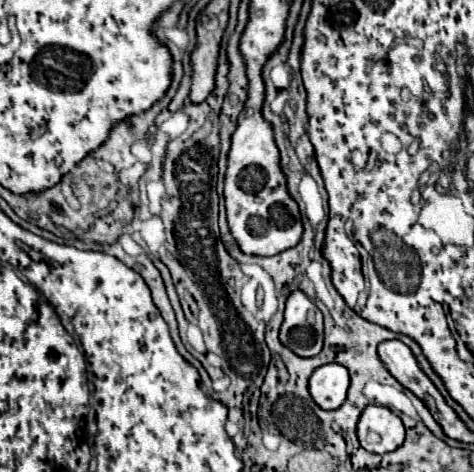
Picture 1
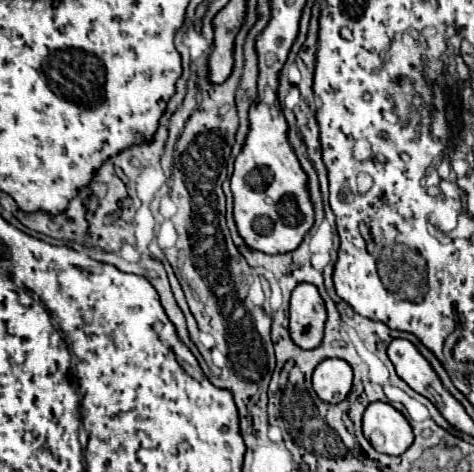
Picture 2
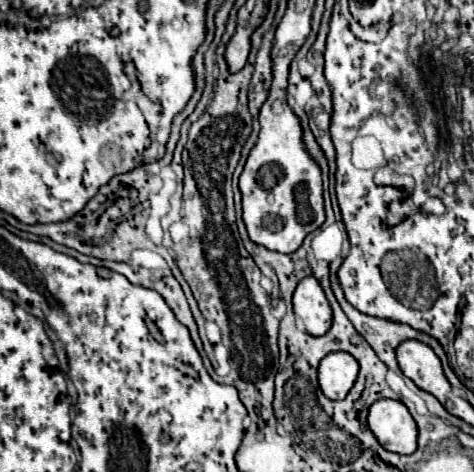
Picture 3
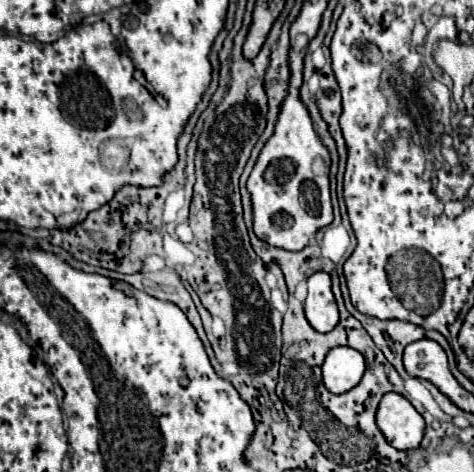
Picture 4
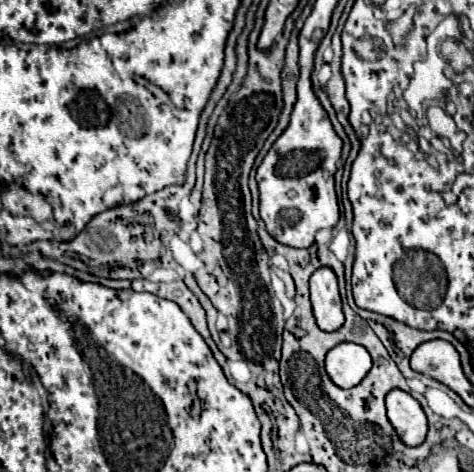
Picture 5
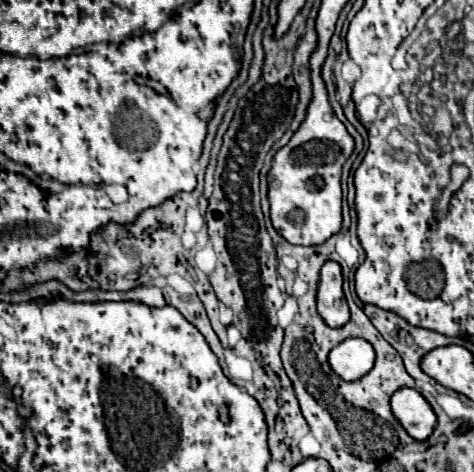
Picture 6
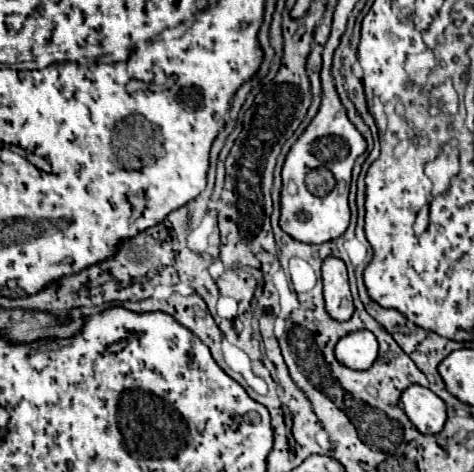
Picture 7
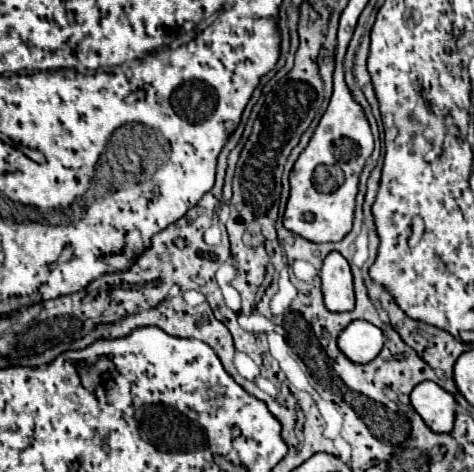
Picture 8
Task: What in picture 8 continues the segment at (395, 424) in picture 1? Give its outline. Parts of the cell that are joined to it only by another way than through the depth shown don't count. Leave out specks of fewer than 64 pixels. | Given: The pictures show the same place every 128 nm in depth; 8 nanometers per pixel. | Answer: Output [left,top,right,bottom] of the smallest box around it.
[410,382,456,432]

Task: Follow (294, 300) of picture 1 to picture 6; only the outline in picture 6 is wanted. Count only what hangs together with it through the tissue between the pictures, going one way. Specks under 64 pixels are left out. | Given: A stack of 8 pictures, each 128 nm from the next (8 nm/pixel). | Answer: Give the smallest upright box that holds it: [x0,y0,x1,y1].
[318,262,350,328]

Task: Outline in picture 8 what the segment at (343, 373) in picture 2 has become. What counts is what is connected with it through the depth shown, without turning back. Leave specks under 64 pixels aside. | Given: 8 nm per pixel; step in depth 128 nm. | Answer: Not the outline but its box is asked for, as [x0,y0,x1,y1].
[338,320,384,364]

